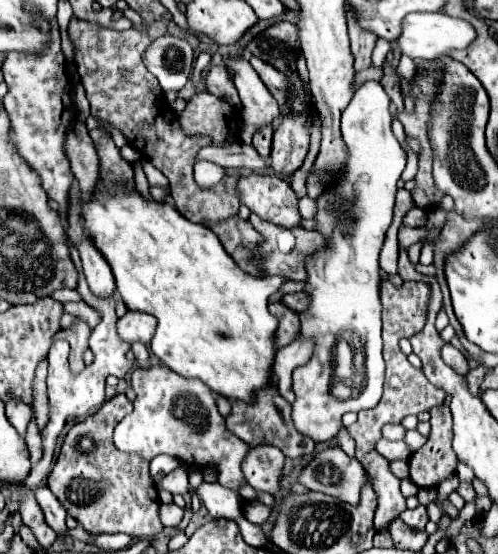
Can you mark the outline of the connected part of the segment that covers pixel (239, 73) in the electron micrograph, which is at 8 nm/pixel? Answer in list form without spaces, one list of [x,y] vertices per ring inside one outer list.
[[[229,57],[225,59],[225,67],[231,69],[233,83],[243,103],[241,139],[251,143],[255,129],[273,123],[273,119],[279,115],[279,105],[245,57]]]

